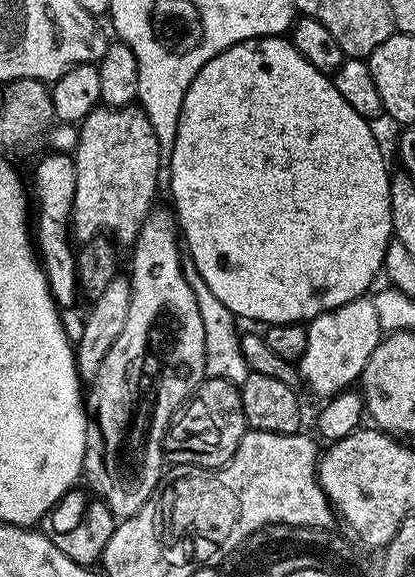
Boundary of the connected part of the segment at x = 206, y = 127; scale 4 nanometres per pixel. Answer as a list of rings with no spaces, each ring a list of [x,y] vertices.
[[[261,35],[257,39],[248,39],[237,45],[233,45],[229,49],[222,51],[217,57],[210,59],[201,69],[201,73],[197,73],[197,77],[193,77],[193,81],[189,85],[189,89],[185,93],[185,101],[181,105],[181,113],[179,114],[179,124],[177,125],[177,141],[169,150],[171,156],[171,199],[175,202],[173,206],[173,214],[177,220],[177,226],[181,236],[182,246],[185,248],[186,254],[191,255],[193,263],[198,273],[201,273],[202,280],[205,285],[209,285],[211,292],[221,301],[232,314],[243,319],[256,319],[262,325],[270,325],[273,323],[301,323],[306,324],[308,321],[317,318],[321,313],[337,309],[341,305],[345,305],[354,299],[362,299],[368,294],[367,291],[371,287],[371,282],[375,278],[380,278],[383,271],[383,262],[385,261],[385,253],[387,246],[393,242],[393,232],[391,229],[391,202],[389,201],[389,189],[391,188],[391,175],[387,171],[387,163],[383,160],[383,151],[379,148],[379,143],[375,140],[375,135],[371,132],[372,124],[368,120],[361,118],[353,109],[353,105],[349,105],[349,101],[345,101],[345,97],[341,97],[341,93],[335,91],[335,84],[322,71],[318,71],[316,67],[309,61],[305,61],[305,57],[301,57],[301,53],[291,44],[290,38],[280,37],[278,35]]]

